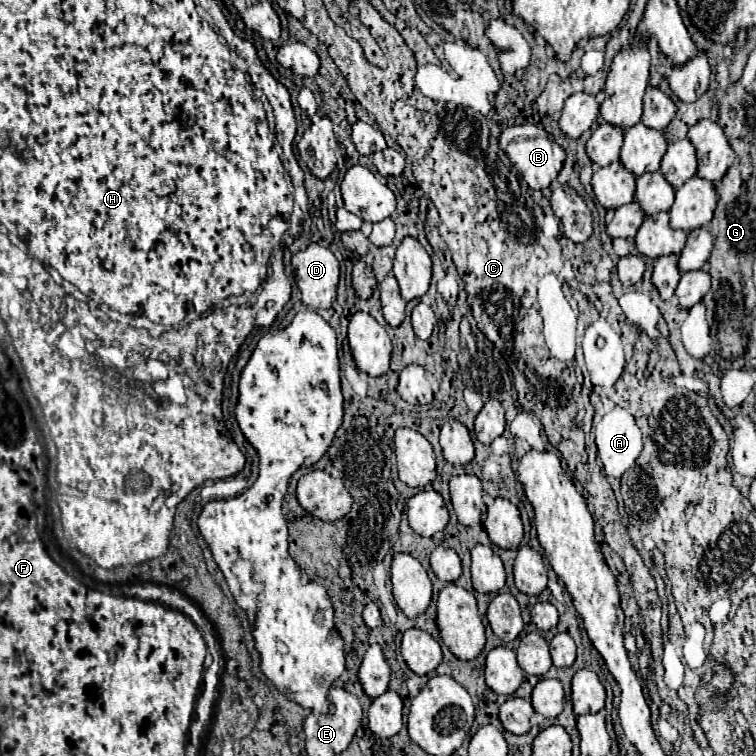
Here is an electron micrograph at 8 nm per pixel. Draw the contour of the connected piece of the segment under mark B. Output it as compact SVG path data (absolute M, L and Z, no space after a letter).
M521 124L521 126L509 126L499 134L499 146L511 160L511 164L519 170L523 180L533 190L547 188L559 174L563 162L565 162L565 150L553 142L553 138L535 124Z

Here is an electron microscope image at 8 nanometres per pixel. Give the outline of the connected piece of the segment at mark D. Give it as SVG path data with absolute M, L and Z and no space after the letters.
M309 244L305 250L293 254L291 264L295 264L295 282L301 288L303 302L311 308L331 308L335 302L335 290L339 280L339 262L333 252L321 244Z

